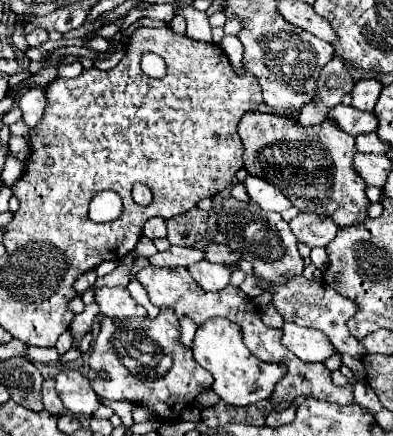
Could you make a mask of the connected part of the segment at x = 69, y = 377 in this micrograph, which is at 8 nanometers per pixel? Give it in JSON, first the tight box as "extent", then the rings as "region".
{"extent":[55,370,101,414],"region":[[[63,370],[55,376],[55,390],[63,406],[73,414],[91,414],[99,408],[101,400],[97,398],[91,382],[77,370]]]}

